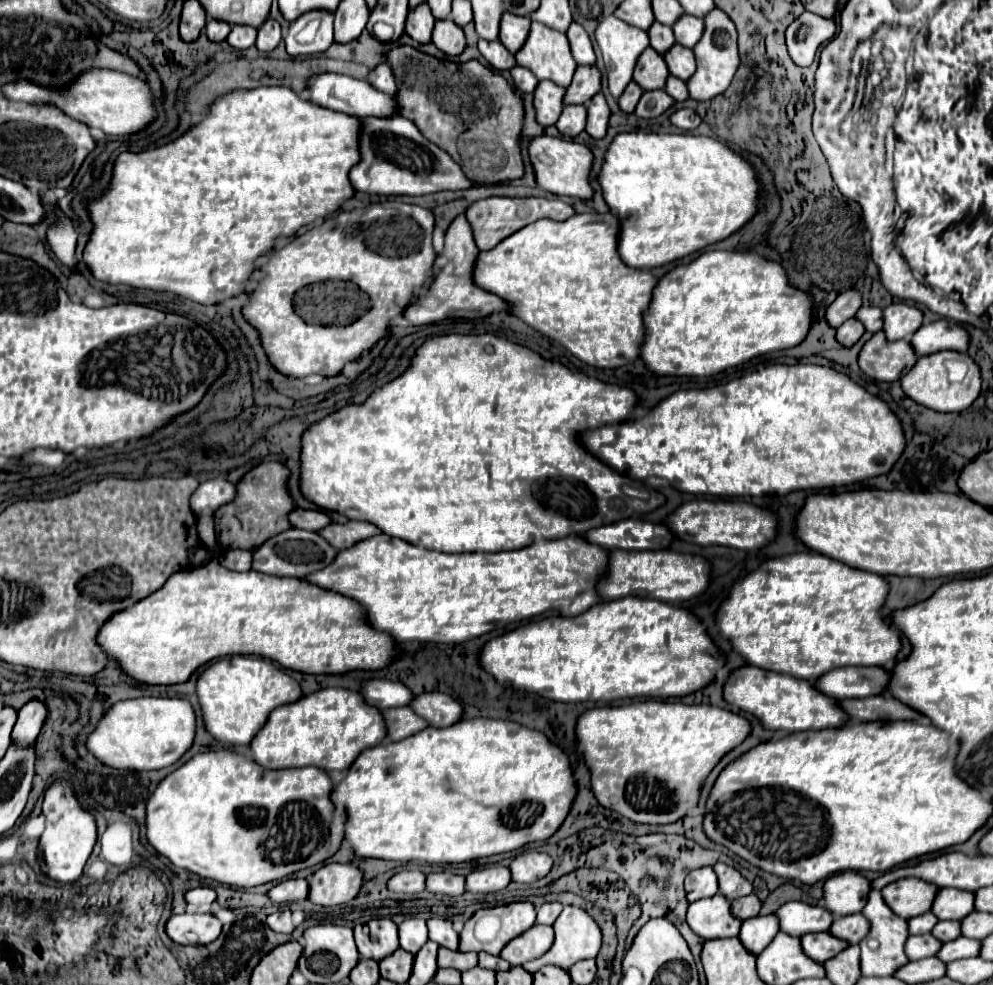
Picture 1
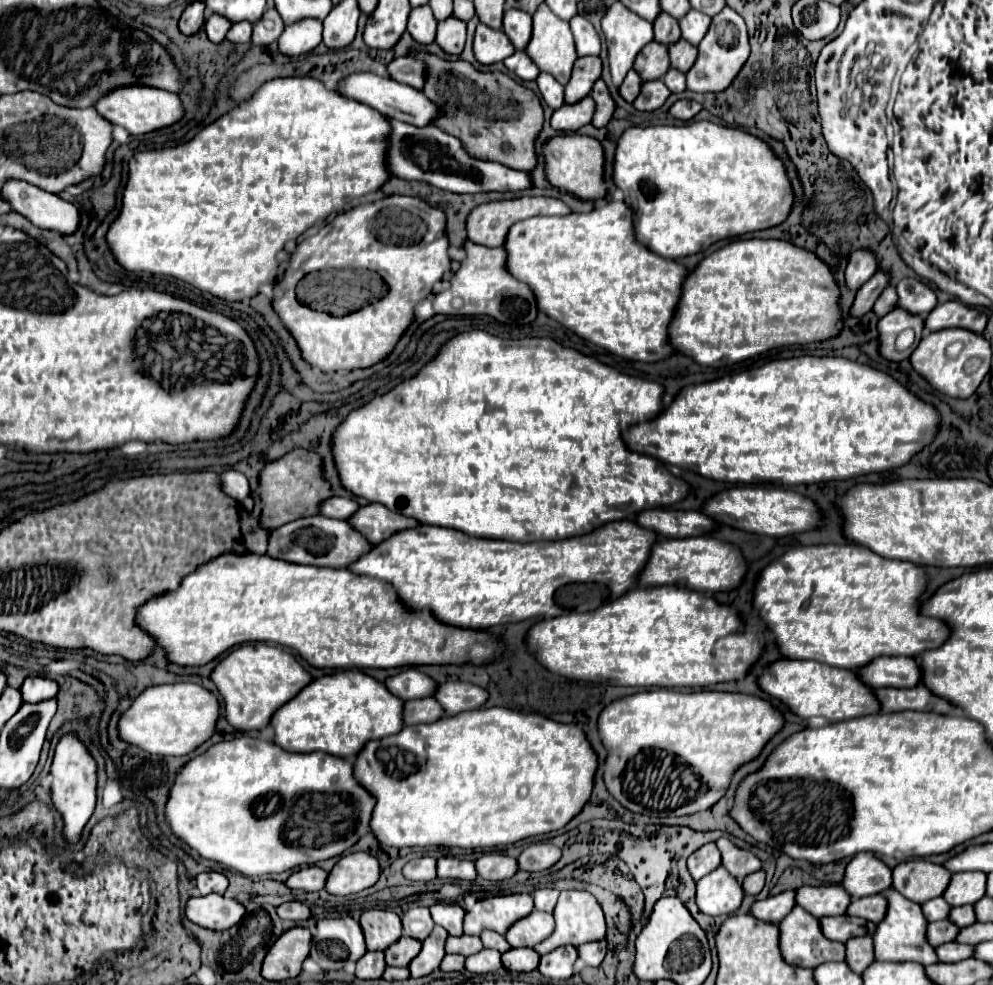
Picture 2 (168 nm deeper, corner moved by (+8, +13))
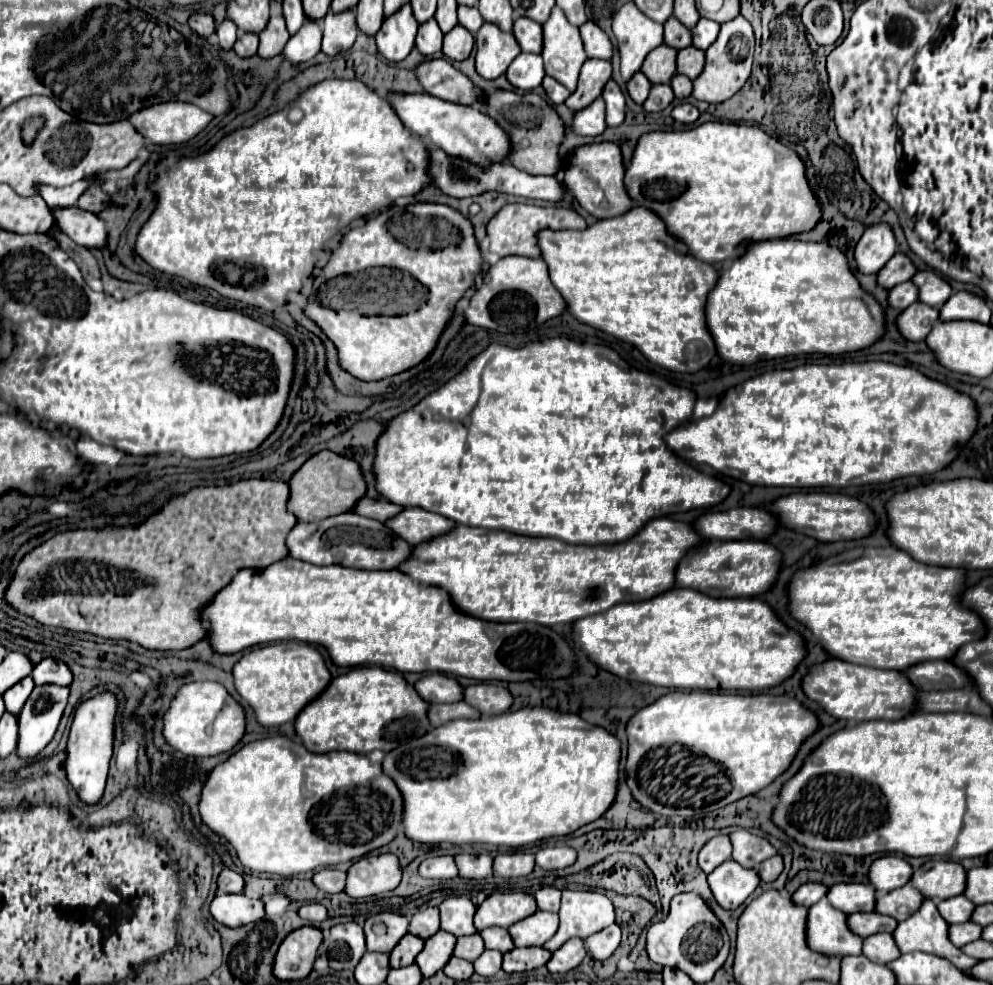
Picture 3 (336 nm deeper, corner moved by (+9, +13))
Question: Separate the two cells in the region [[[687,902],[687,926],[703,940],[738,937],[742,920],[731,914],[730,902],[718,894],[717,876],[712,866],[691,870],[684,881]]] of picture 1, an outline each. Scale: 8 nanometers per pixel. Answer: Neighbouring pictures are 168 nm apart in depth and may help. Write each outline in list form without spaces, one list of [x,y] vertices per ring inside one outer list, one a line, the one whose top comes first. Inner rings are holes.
[[[712,866],[691,870],[684,881],[689,904],[718,894],[717,876]]]
[[[715,894],[688,905],[687,926],[703,940],[738,937],[742,920],[731,914],[730,902]]]

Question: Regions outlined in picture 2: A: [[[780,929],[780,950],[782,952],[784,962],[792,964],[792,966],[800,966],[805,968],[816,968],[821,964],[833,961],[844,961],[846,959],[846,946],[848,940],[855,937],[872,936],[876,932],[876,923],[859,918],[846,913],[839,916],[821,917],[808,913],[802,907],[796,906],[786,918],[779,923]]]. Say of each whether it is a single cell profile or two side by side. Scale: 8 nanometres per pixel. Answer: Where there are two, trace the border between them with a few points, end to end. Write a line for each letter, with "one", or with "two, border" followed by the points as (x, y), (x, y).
A: two, border (820, 918), (819, 924), (822, 933), (831, 940), (844, 943)

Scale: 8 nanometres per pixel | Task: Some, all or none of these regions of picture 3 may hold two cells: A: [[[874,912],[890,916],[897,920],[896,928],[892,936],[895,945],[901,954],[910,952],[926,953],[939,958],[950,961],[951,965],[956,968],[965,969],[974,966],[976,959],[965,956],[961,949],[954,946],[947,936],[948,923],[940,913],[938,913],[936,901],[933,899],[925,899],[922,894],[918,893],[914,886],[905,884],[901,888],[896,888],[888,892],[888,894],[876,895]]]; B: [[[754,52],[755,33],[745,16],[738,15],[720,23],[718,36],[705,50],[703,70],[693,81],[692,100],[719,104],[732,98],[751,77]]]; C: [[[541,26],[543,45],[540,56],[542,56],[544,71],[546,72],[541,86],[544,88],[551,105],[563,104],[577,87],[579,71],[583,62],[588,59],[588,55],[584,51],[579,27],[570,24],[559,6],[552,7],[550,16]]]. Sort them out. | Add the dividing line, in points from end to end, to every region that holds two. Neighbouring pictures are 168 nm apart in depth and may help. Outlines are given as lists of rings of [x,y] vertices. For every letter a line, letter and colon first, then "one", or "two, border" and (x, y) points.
A: two, border (924, 898), (910, 915), (897, 922)
B: one
C: two, border (546, 75), (557, 79), (570, 92)

